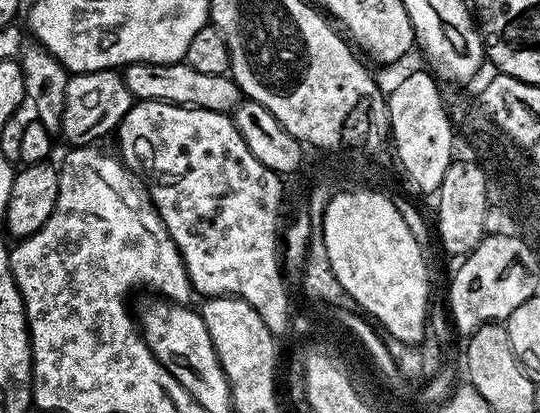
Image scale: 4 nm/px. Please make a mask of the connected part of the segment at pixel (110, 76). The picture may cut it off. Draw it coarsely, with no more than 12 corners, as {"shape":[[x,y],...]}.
{"shape":[[117,71],[66,81],[60,136],[93,145],[132,97]]}

